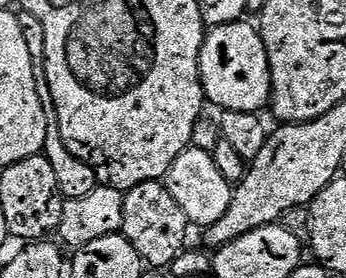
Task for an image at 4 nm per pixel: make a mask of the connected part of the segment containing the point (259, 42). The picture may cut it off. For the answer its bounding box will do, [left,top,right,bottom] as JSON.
[200,19,272,114]

